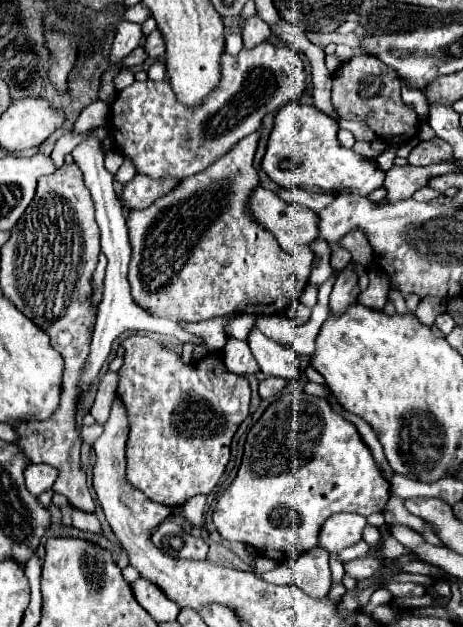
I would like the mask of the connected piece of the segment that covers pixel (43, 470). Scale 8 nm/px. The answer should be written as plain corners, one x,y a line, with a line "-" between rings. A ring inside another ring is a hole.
29,465
25,469
25,481
33,495
41,495
43,491
51,489
57,477
59,477
59,469
51,465

